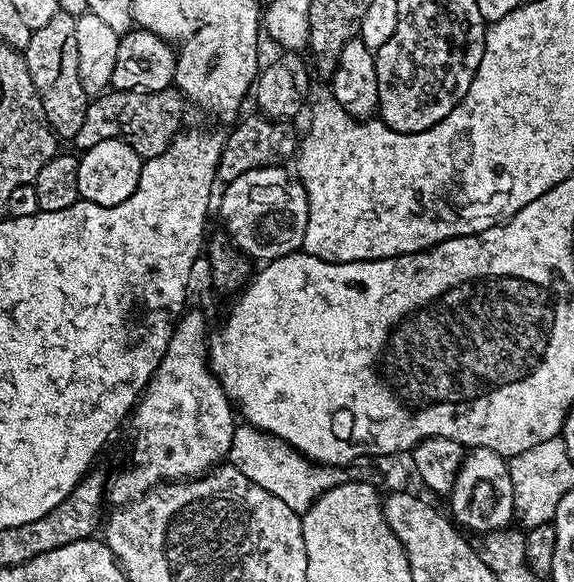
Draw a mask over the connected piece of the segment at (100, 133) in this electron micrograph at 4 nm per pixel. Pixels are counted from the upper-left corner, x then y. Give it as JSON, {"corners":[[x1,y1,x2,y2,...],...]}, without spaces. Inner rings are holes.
{"corners":[[106,91,104,94,90,99,87,106,87,118,83,118,83,126,74,134,72,143,84,150,104,140,122,140,141,156,142,161,161,156,163,150,174,136,182,131,181,104,183,100,176,91,163,92,118,92]]}

